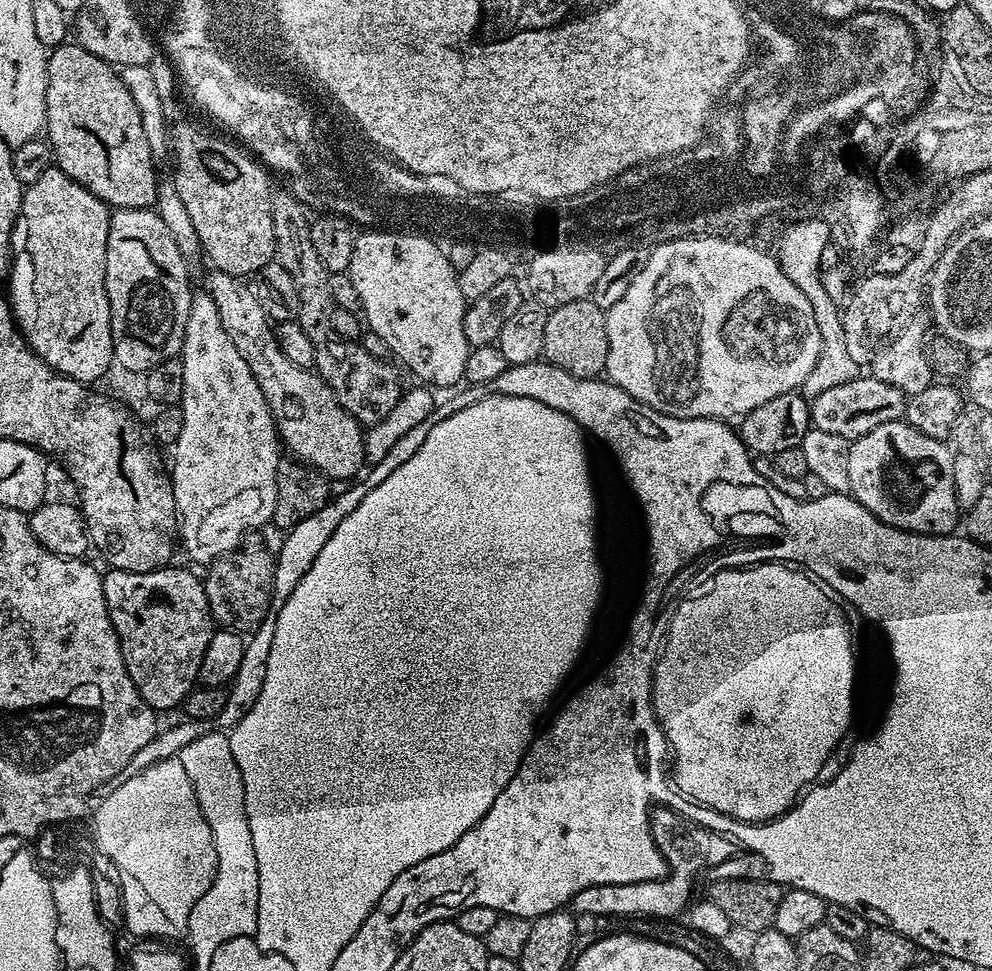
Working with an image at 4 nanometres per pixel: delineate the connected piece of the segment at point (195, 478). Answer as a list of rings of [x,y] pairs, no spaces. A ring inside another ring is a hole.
[[[207,290],[197,291],[190,302],[182,359],[186,370],[182,401],[184,417],[182,434],[178,434],[178,442],[174,446],[173,452],[176,453],[172,456],[172,464],[170,460],[170,475],[182,548],[188,551],[190,559],[207,566],[219,556],[237,551],[240,539],[247,532],[263,529],[271,521],[282,445],[276,435],[276,423],[266,406],[266,398],[262,398],[262,390],[258,390],[258,382],[254,382],[250,366],[246,366],[234,342],[230,342],[230,334],[226,334],[222,317],[218,315],[218,306],[214,306],[212,293]]]

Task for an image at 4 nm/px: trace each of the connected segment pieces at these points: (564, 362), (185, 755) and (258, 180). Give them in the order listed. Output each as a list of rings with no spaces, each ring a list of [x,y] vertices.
[[[592,299],[566,302],[566,306],[549,311],[546,322],[543,359],[583,380],[599,377],[608,367],[606,312]]]
[[[213,730],[210,734],[202,734],[202,738],[194,738],[194,742],[190,742],[190,746],[180,752],[178,759],[186,770],[186,778],[190,778],[194,786],[198,806],[210,826],[216,853],[220,855],[220,876],[216,876],[212,892],[200,898],[200,904],[196,904],[196,908],[190,911],[192,928],[187,935],[194,938],[196,945],[196,932],[218,932],[218,914],[254,914],[254,910],[258,910],[258,858],[254,854],[254,838],[250,834],[250,822],[244,805],[242,774],[238,770],[238,762],[234,762],[234,750],[230,750],[229,733]]]
[[[180,124],[177,128],[175,125],[170,132],[170,159],[172,158],[172,164],[176,167],[174,179],[178,190],[178,198],[182,198],[182,202],[186,202],[186,210],[190,214],[191,220],[194,221],[194,230],[198,230],[198,238],[200,239],[203,255],[205,257],[208,255],[208,260],[212,263],[211,267],[215,271],[225,272],[231,276],[251,278],[255,276],[258,270],[262,270],[262,266],[273,263],[276,254],[276,247],[274,246],[274,218],[270,214],[273,189],[271,187],[268,188],[269,173],[243,147],[240,147],[241,149],[235,148],[231,144],[233,141],[231,139],[228,140],[223,140],[220,136],[211,136],[210,133],[203,132],[202,129],[195,128],[192,124]]]

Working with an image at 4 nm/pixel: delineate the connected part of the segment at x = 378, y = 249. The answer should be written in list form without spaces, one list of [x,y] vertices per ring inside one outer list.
[[[364,230],[354,242],[354,258],[350,258],[347,274],[354,282],[354,290],[358,290],[367,327],[384,339],[393,357],[397,361],[400,359],[420,379],[417,381],[439,390],[451,389],[464,380],[464,367],[470,351],[464,329],[466,301],[458,286],[458,273],[448,261],[447,252],[436,252],[436,248],[424,244],[424,240],[408,240],[408,236],[385,236],[379,230]]]

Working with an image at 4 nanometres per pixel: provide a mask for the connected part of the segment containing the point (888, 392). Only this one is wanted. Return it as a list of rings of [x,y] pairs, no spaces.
[[[861,374],[856,380],[831,387],[810,400],[811,427],[826,430],[829,434],[838,434],[851,442],[862,434],[870,434],[874,426],[901,419],[905,403],[906,397],[902,390],[886,386],[886,382],[871,374]]]

